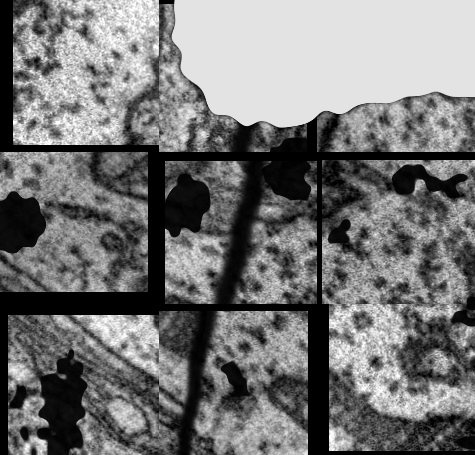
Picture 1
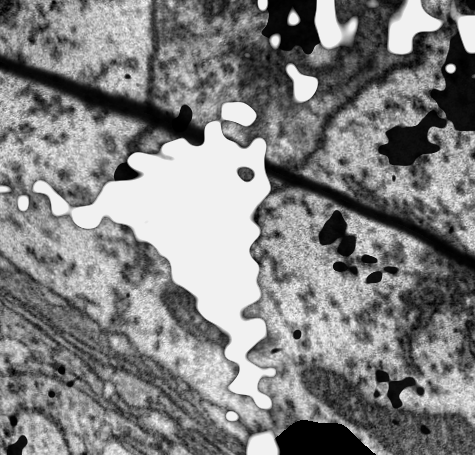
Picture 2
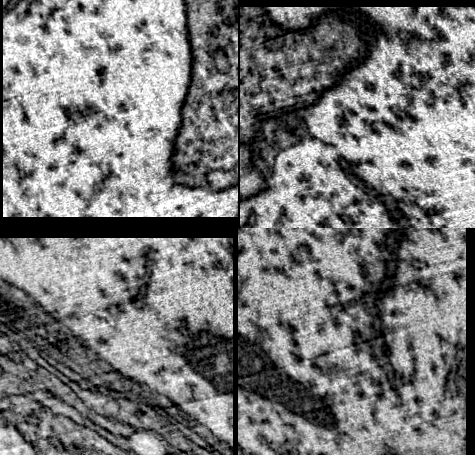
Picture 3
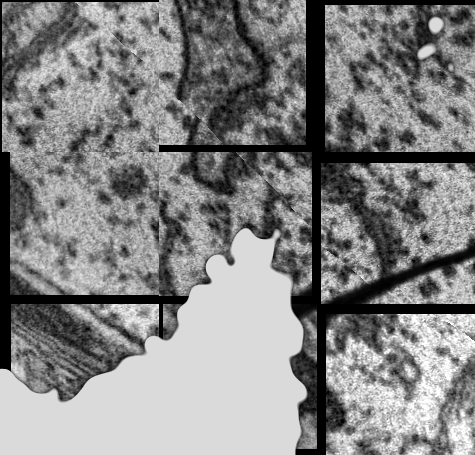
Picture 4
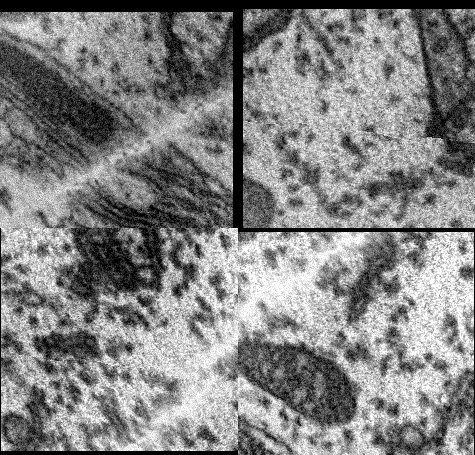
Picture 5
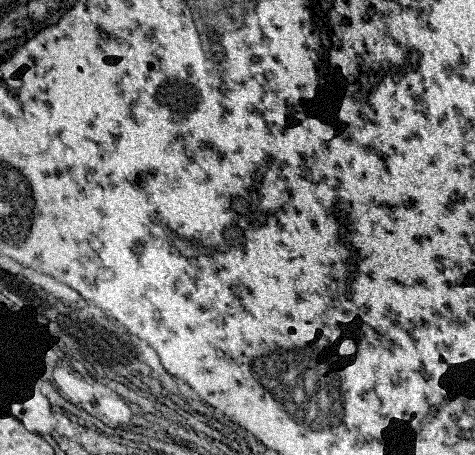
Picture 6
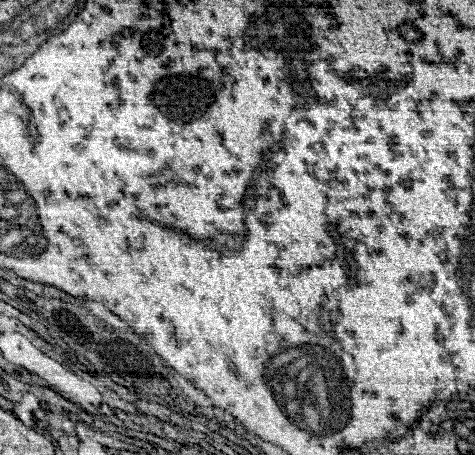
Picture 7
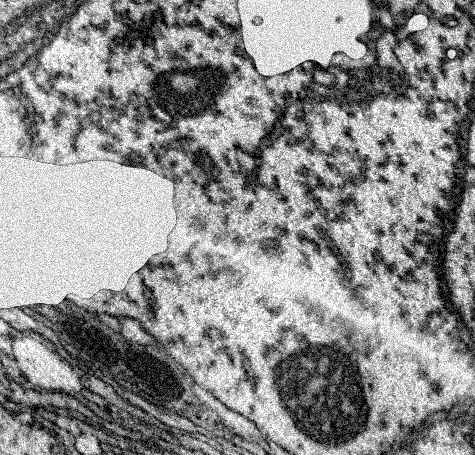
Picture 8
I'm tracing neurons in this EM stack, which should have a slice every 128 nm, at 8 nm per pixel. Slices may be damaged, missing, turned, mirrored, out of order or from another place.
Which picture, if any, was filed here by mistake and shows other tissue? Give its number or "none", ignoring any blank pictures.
none

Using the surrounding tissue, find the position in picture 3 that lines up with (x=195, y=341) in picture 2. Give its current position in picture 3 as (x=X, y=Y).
(x=187, y=372)

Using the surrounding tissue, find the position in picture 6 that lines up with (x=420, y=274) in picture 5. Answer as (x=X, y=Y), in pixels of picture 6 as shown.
(x=405, y=276)

